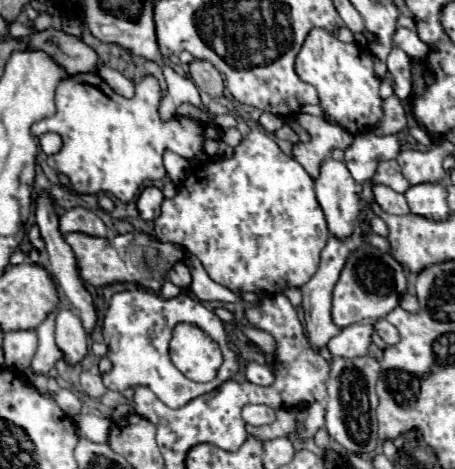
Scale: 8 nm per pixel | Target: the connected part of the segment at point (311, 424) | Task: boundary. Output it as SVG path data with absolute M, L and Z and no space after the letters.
M312 402L308 406L308 418L304 422L304 436L306 438L312 438L316 434L318 428L324 426L324 406L320 402Z

